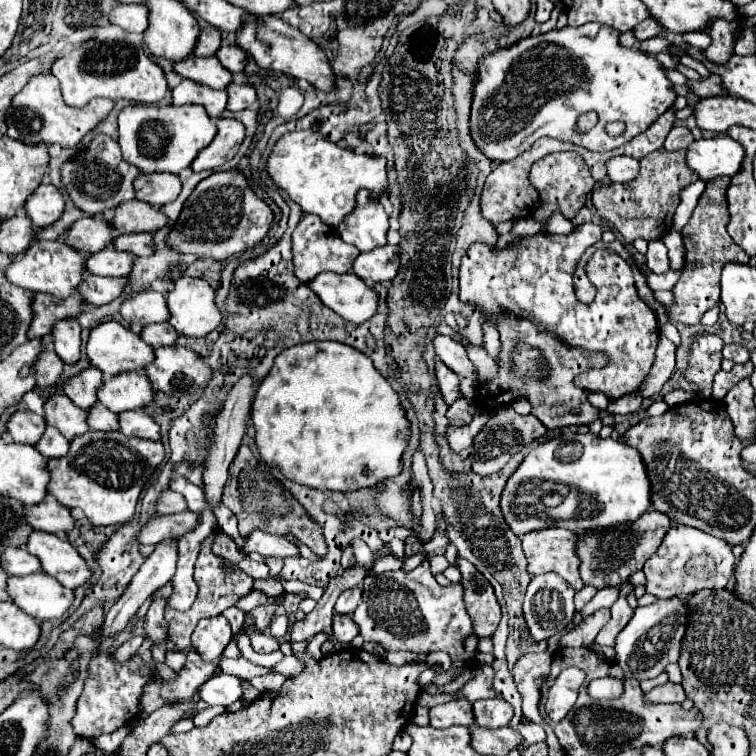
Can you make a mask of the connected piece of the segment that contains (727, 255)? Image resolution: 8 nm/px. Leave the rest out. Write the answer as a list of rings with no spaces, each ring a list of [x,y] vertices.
[[[718,177],[706,183],[706,191],[702,193],[698,207],[694,209],[688,225],[682,229],[684,249],[686,249],[686,263],[678,283],[674,285],[674,303],[666,307],[666,315],[674,323],[682,325],[698,325],[702,315],[720,305],[720,271],[726,263],[748,263],[750,257],[732,241],[726,233],[728,223],[728,205],[726,205],[726,191],[730,187],[730,177]]]

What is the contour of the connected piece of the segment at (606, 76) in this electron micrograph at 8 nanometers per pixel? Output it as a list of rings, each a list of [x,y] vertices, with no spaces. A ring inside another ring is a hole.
[[[600,23],[552,29],[544,35],[522,39],[514,47],[500,49],[488,57],[482,57],[478,69],[480,79],[478,87],[474,87],[470,129],[476,145],[492,161],[512,161],[544,135],[572,141],[590,151],[610,151],[614,147],[620,147],[622,143],[628,143],[634,135],[646,131],[646,127],[650,127],[650,123],[654,123],[658,115],[672,107],[678,97],[666,77],[662,63],[654,55],[638,51],[636,47],[620,45],[620,31]],[[588,111],[596,111],[600,115],[600,121],[596,123],[596,127],[592,127],[592,131],[580,133],[576,127],[578,117]],[[610,121],[622,121],[626,125],[620,137],[610,137],[606,133],[606,123]]]

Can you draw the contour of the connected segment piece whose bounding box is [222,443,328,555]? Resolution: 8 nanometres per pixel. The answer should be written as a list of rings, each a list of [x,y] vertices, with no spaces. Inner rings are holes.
[[[246,443],[240,445],[236,459],[230,465],[230,475],[222,493],[222,503],[238,517],[238,531],[242,537],[248,537],[252,531],[260,529],[282,537],[292,535],[318,555],[328,553],[322,527],[306,513],[306,509],[290,495],[290,491],[278,479],[274,479],[270,469],[254,459]]]

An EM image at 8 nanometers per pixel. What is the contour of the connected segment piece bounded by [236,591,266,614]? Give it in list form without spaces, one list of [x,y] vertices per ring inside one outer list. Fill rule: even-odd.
[[[250,591],[244,599],[240,599],[240,601],[236,603],[236,607],[240,607],[245,614],[248,614],[250,609],[254,609],[256,605],[260,605],[260,603],[264,601],[264,597],[266,597],[266,595],[264,595],[262,591]]]

